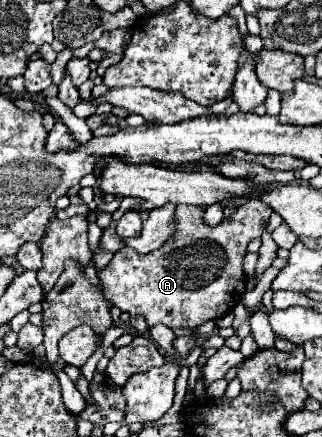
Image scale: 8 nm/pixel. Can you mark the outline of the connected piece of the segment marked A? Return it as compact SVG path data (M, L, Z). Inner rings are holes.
M248 198L230 218L224 218L218 226L210 226L204 222L204 206L178 206L176 208L176 232L164 246L152 250L148 254L136 254L136 250L122 248L114 254L110 264L98 274L100 288L114 306L130 316L142 316L148 328L156 324L164 324L172 330L176 328L196 328L204 322L222 318L228 314L246 292L246 274L242 268L246 246L252 238L260 238L266 222L272 214L270 206L266 206L260 198Z

